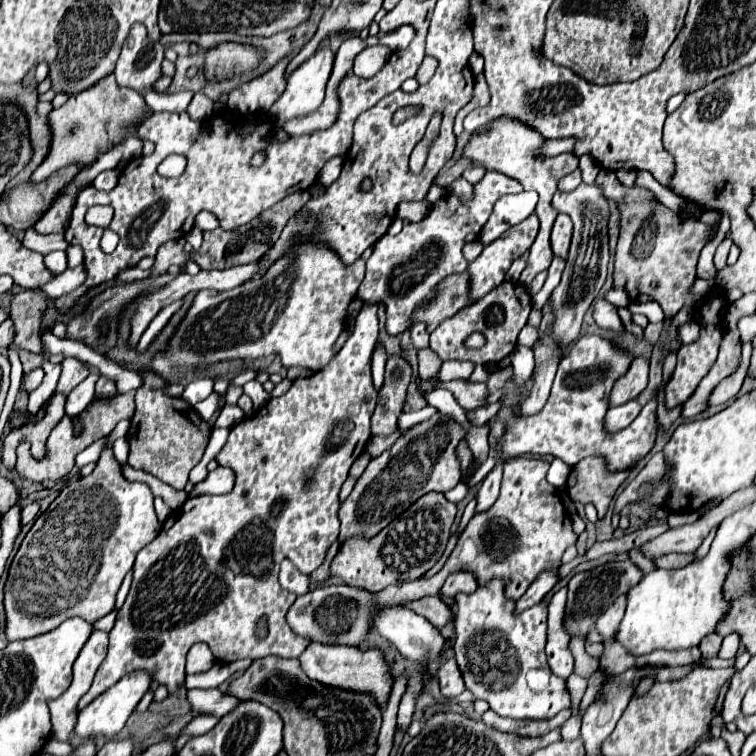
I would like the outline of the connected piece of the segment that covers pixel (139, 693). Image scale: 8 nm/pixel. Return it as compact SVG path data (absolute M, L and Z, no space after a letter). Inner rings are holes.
M150 670L128 672L128 676L120 678L114 686L110 686L104 694L100 694L100 696L98 696L96 700L92 700L84 710L80 710L80 714L78 714L78 724L76 724L76 730L74 730L74 732L76 732L80 738L94 738L94 736L98 736L98 734L104 734L104 736L108 736L108 738L116 736L116 734L124 728L128 716L134 712L134 708L136 708L136 704L140 702L140 698L142 698L142 696L146 694L146 690L150 688L150 682L152 682L152 672L150 672Z

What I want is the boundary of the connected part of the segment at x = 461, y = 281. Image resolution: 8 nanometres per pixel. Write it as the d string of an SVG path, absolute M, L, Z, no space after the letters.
M452 274L438 286L438 294L434 302L428 302L422 306L422 310L416 310L414 320L426 322L428 332L432 332L444 318L454 316L462 308L470 304L470 274Z

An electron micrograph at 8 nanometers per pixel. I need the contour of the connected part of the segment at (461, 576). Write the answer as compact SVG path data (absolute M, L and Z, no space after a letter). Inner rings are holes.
M456 570L456 572L452 572L446 578L446 582L442 586L442 594L450 596L450 598L456 598L458 592L468 592L470 594L476 588L478 588L478 582L476 582L476 576L472 572L468 572L468 570Z

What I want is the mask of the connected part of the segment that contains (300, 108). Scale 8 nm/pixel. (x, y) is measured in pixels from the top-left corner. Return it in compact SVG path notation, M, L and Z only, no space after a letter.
M322 46L294 72L290 72L286 92L268 112L270 120L274 122L276 116L276 126L280 126L294 116L314 112L324 100L324 90L332 72L332 64L334 52L330 50L330 46Z

